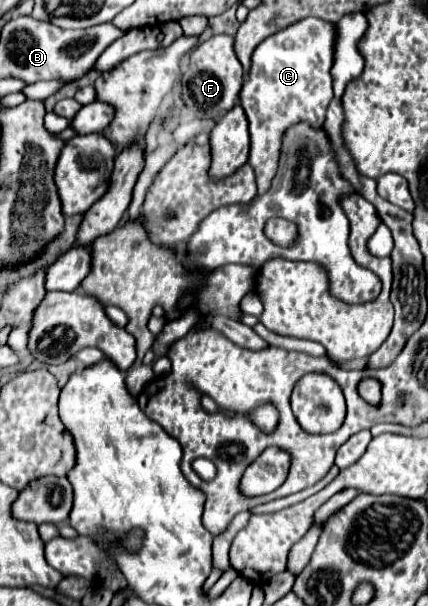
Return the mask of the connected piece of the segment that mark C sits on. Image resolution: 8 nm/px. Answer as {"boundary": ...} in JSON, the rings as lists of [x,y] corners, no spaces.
{"boundary":[[[307,17],[267,37],[255,49],[249,79],[243,83],[239,99],[249,121],[249,163],[257,177],[259,195],[267,193],[271,181],[275,179],[279,153],[287,129],[305,121],[313,129],[319,129],[325,121],[327,105],[333,99],[331,65],[335,59],[335,41],[337,25],[331,25],[331,21],[319,21],[317,17]]]}

